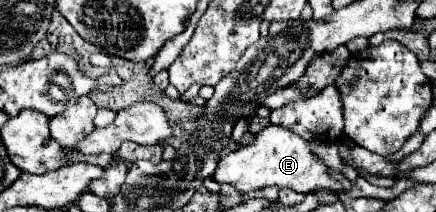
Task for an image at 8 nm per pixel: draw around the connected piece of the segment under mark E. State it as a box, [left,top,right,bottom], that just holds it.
[213,124,343,192]

